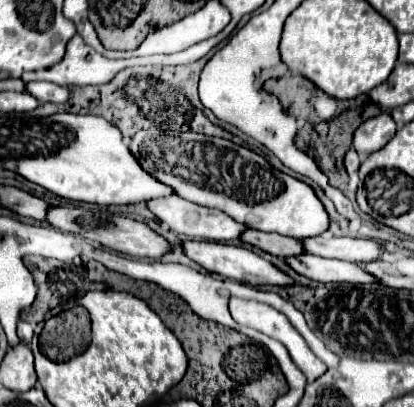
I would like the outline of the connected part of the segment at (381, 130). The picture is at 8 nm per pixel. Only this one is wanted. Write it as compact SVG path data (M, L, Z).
M379 115L379 117L367 119L355 131L353 149L361 157L367 157L379 151L385 143L389 143L393 135L395 135L395 121L391 119L391 115Z

